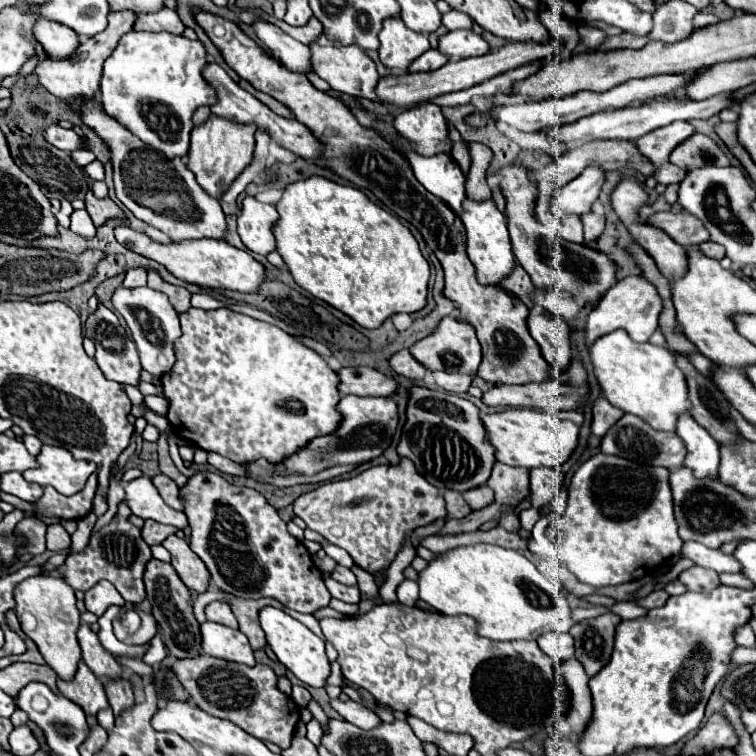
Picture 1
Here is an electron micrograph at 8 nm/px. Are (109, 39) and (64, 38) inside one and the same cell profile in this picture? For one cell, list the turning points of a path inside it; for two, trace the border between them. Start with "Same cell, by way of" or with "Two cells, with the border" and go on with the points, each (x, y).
Two cells, with the border (48, 57), (51, 59), (67, 58), (80, 45), (80, 38)

